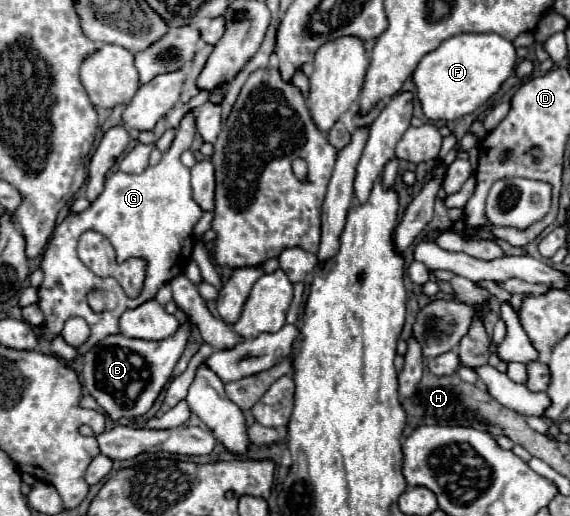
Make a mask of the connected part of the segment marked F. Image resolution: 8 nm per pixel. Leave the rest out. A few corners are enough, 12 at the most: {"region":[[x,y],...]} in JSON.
{"region":[[456,34],[428,52],[416,96],[430,120],[480,108],[508,80],[516,48]]}

